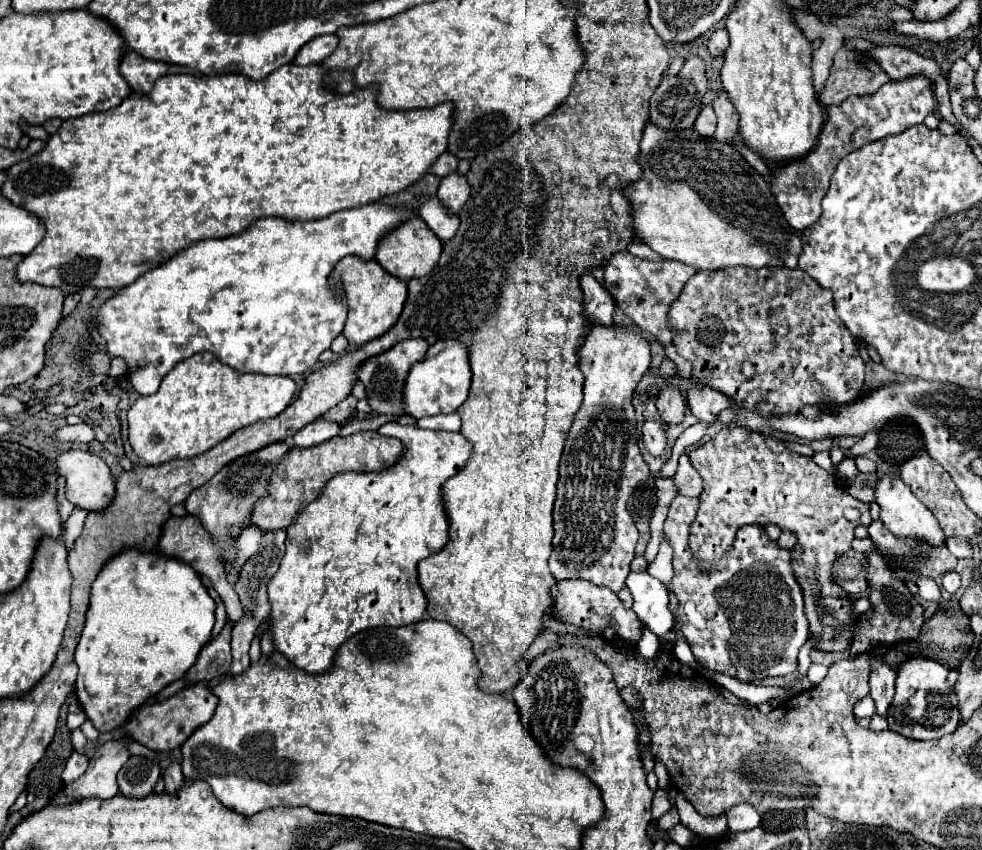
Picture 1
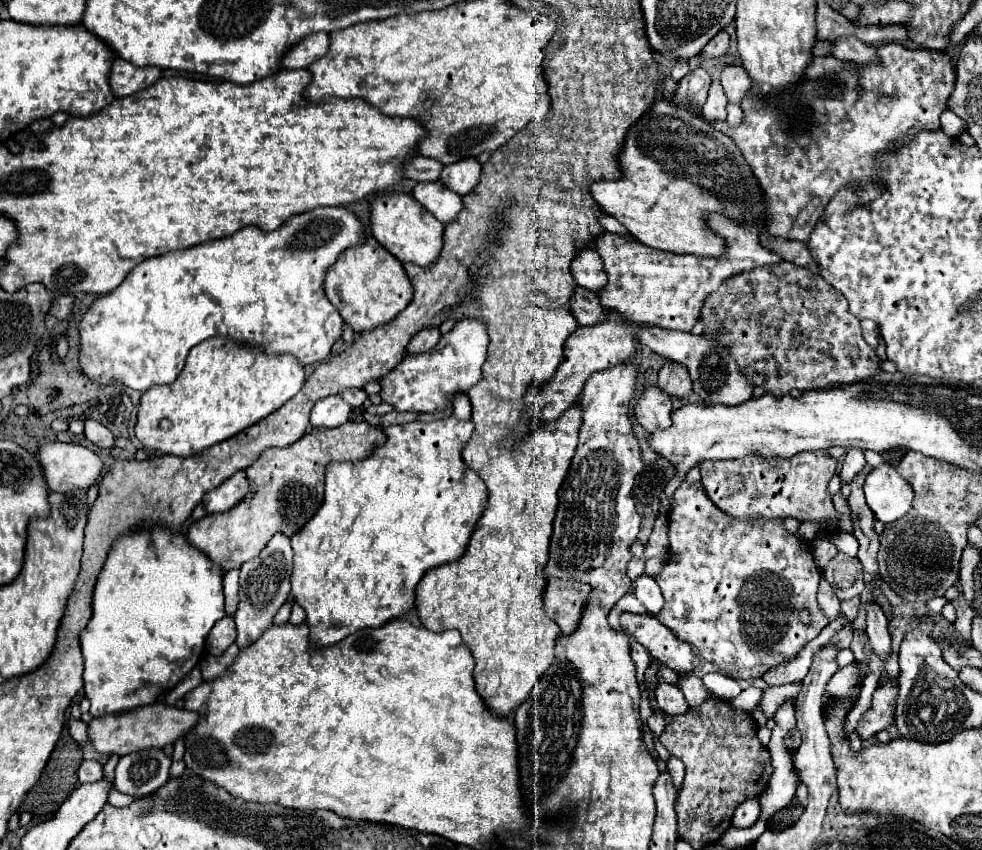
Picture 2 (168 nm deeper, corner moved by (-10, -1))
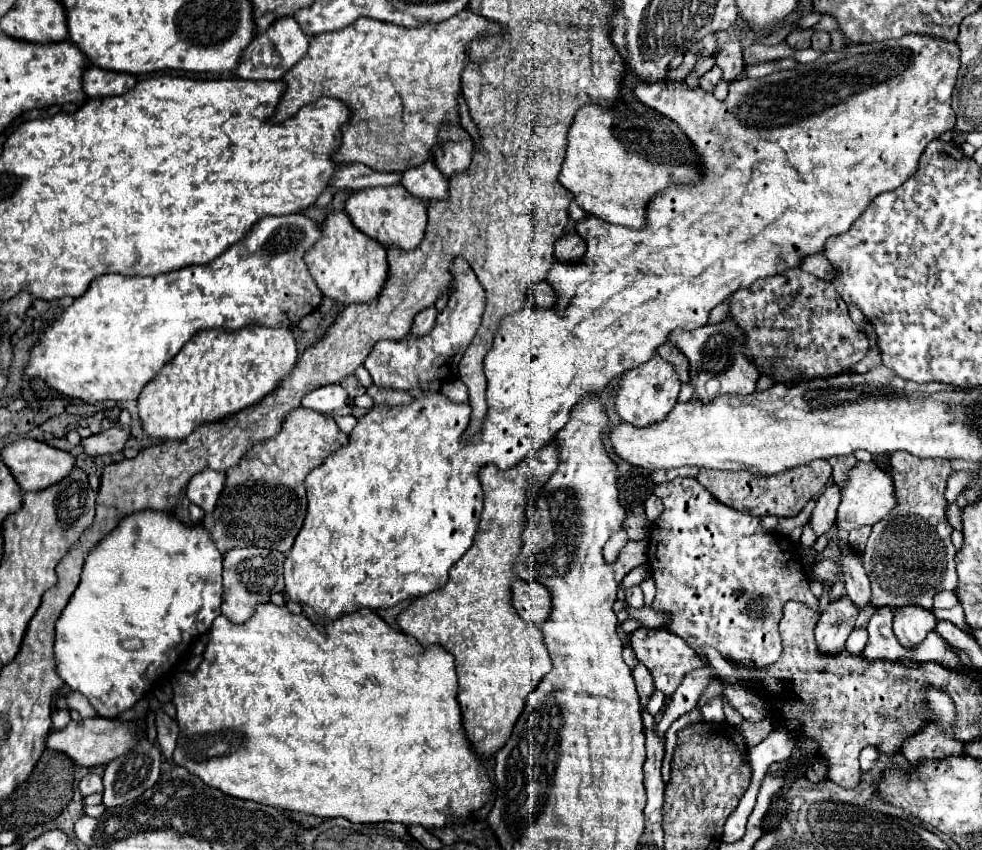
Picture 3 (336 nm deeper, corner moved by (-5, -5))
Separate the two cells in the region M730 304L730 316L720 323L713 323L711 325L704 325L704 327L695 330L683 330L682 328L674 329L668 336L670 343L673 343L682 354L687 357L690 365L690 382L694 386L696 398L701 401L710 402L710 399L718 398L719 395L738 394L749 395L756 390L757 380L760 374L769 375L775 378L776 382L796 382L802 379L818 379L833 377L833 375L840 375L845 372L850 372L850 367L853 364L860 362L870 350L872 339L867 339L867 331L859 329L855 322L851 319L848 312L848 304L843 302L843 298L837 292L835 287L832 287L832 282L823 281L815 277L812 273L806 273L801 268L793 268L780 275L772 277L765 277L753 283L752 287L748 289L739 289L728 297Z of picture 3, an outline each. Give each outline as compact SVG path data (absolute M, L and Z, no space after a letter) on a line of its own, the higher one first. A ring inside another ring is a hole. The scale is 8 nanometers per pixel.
M801 268L789 269L780 275L759 279L753 283L752 287L739 289L739 291L733 293L728 297L728 301L731 306L731 318L735 318L736 324L739 324L740 329L742 329L744 335L746 335L745 353L748 360L751 360L752 363L755 364L756 370L759 370L760 374L774 377L776 382L786 383L796 382L802 379L826 378L850 372L850 367L853 364L857 364L858 361L860 362L866 356L867 351L870 350L872 339L867 339L867 335L865 335L867 331L859 329L855 322L853 322L848 312L848 304L843 302L841 295L839 295L835 287L832 287L832 282L823 281L823 279L815 277L812 273L806 273L806 271Z
M727 317L720 323L704 325L695 330L674 329L668 336L690 365L690 382L694 386L696 398L710 402L719 395L749 395L756 390L760 372L745 353L746 335L736 324L735 318Z

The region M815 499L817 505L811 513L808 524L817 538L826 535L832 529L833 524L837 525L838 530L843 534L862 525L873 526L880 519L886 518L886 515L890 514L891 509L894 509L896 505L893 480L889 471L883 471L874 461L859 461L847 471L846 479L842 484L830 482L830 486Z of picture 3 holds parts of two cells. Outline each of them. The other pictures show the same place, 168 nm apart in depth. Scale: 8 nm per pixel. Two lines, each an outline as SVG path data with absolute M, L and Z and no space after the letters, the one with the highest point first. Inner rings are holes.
M859 461L847 471L845 481L838 486L840 502L834 524L843 534L862 525L875 525L880 519L886 518L886 515L890 514L891 509L894 509L896 505L893 480L891 480L889 471L883 471L874 461Z
M830 482L830 486L817 495L815 508L811 513L809 525L816 537L822 537L830 531L835 523L837 509L840 502L838 484Z

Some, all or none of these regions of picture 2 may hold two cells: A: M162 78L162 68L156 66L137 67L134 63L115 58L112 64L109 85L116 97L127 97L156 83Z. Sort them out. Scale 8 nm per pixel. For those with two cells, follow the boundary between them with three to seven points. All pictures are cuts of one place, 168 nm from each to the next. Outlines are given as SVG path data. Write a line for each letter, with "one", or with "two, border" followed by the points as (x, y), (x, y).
A: one

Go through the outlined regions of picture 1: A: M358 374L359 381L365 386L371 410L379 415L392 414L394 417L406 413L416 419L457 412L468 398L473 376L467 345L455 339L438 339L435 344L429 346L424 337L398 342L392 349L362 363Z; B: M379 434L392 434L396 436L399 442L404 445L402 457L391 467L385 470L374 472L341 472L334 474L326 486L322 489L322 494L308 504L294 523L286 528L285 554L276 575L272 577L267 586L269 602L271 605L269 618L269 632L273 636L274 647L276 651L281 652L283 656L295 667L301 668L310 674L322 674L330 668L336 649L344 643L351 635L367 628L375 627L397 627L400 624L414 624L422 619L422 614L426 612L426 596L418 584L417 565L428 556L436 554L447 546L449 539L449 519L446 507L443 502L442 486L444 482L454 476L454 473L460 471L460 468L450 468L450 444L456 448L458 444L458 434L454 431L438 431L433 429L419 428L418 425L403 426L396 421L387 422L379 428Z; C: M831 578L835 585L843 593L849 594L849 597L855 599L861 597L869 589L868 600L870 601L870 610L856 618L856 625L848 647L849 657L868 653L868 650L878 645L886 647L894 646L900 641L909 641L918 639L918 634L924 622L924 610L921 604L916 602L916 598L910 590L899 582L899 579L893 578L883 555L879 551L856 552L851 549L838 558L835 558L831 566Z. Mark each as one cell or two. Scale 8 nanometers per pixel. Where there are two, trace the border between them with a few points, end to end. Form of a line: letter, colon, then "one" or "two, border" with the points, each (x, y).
A: two, border (429, 346), (425, 354), (407, 370), (407, 374), (402, 382), (401, 405), (404, 412)
B: one
C: two, border (865, 553), (865, 580), (867, 588)

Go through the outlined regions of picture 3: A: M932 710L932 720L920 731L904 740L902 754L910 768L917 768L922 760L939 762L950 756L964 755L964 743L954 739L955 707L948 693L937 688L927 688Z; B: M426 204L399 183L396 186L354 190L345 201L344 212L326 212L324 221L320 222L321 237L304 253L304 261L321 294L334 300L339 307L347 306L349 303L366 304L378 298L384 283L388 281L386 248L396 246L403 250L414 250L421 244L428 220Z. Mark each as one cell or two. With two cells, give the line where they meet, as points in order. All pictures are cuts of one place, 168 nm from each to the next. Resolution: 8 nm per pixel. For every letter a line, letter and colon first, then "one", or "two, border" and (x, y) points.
A: one
B: two, border (344, 212), (358, 228), (378, 240), (385, 248)

